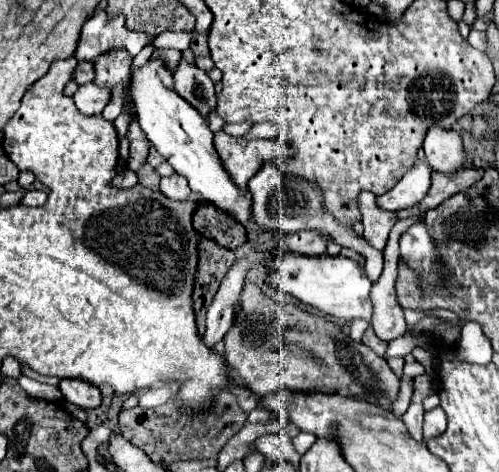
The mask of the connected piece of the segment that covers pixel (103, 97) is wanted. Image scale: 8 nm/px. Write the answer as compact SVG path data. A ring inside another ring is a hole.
M90 82L86 86L80 86L72 98L76 102L76 108L82 114L86 114L86 116L100 114L104 110L104 106L110 102L110 88L96 86L94 82Z

